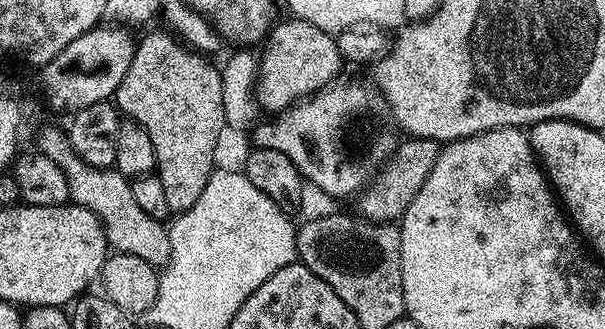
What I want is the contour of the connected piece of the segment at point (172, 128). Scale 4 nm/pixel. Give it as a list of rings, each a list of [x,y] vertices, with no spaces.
[[[171,33],[168,34],[148,34],[137,41],[134,60],[130,60],[126,76],[122,76],[122,84],[116,89],[114,102],[125,119],[141,126],[146,136],[150,136],[150,144],[154,144],[156,153],[155,173],[166,192],[166,201],[170,203],[173,212],[183,212],[190,209],[198,196],[202,196],[202,188],[206,188],[206,180],[210,180],[217,165],[216,145],[220,142],[220,133],[226,130],[222,100],[223,80],[220,79],[220,70],[216,66],[212,67],[202,59],[205,57],[191,52]]]

